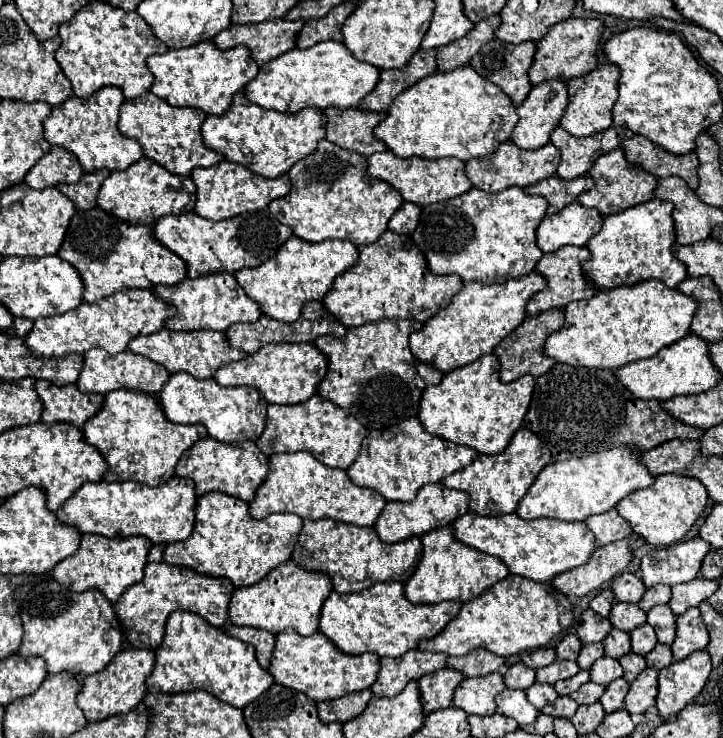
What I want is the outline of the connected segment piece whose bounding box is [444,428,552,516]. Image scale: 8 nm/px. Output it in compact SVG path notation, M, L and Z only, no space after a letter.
M520 428L514 438L510 440L508 448L496 456L484 456L480 454L468 468L462 468L460 472L454 472L444 480L448 488L456 488L470 494L470 508L476 514L510 514L516 510L522 496L528 492L528 488L534 484L540 470L552 462L552 454L544 444L540 444L540 438L534 432L528 432L526 428Z

